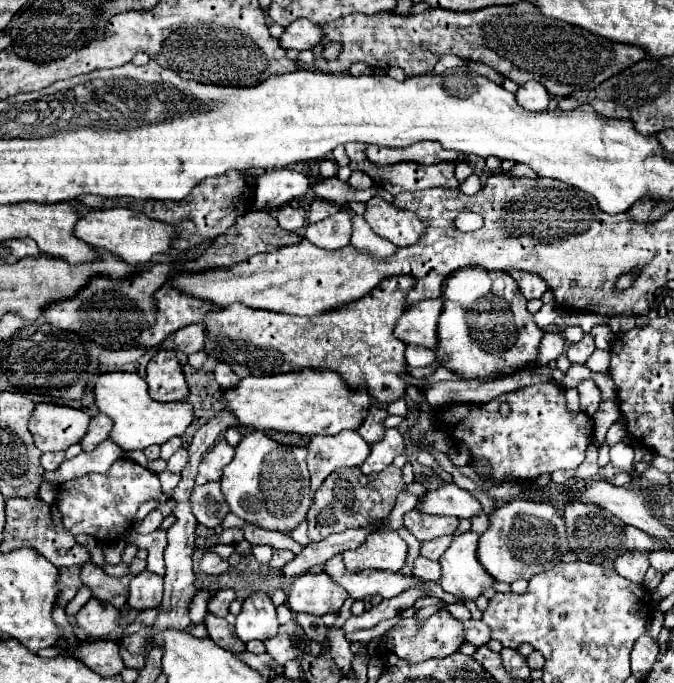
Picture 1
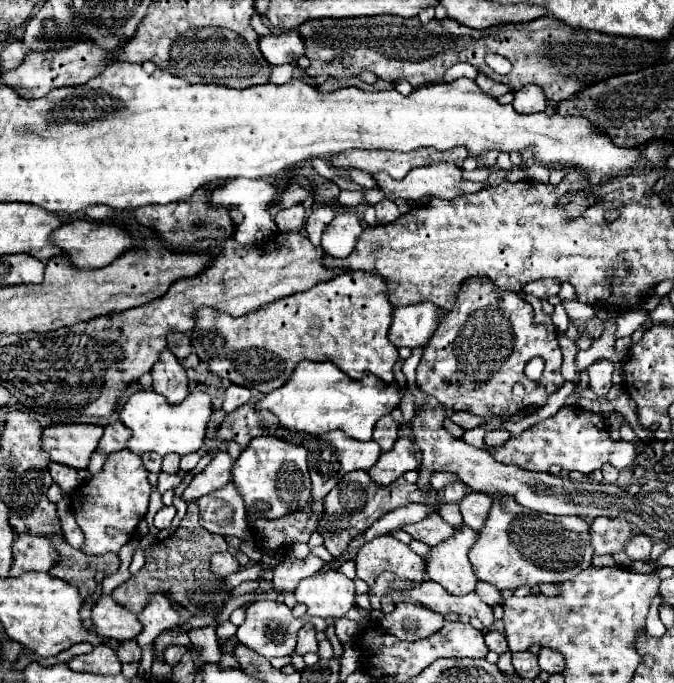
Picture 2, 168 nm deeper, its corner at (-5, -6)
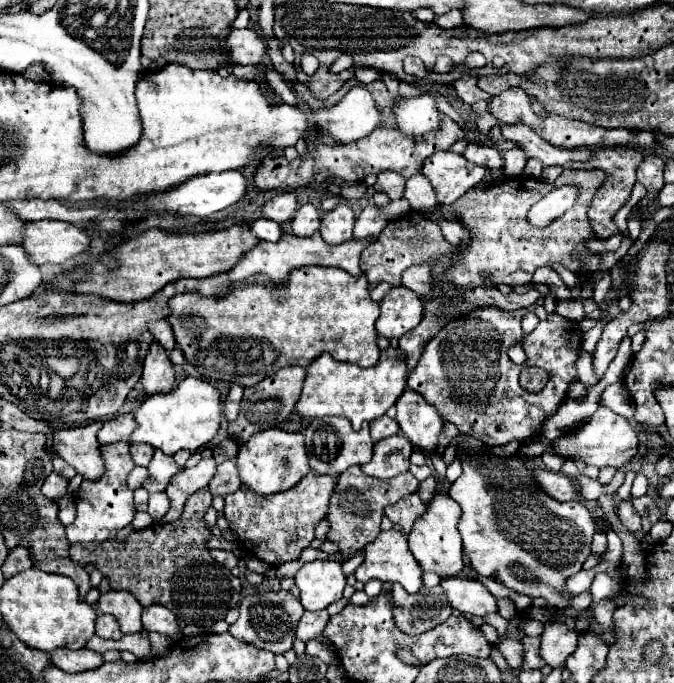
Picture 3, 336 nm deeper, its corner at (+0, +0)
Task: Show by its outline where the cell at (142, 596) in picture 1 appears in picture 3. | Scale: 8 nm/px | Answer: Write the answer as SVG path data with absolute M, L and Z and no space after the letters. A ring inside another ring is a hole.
M152 604L152 606L144 608L144 612L142 612L142 626L148 632L160 632L160 634L170 636L170 638L180 634L176 616L162 604Z

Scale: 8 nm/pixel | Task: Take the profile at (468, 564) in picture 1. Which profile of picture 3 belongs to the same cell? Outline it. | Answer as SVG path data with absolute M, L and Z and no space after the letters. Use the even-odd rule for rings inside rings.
M436 494L432 498L432 502L428 504L428 510L424 514L424 518L416 520L416 526L410 532L410 550L416 558L416 562L420 564L420 568L424 572L434 572L438 576L446 576L446 578L454 578L462 572L464 568L464 552L460 546L460 534L458 534L458 522L460 522L460 506L450 498L450 496L442 496Z

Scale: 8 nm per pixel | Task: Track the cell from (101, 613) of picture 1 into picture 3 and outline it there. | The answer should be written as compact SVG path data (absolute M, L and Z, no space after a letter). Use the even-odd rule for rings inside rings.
M126 590L104 592L96 602L96 608L102 614L112 614L118 620L122 634L136 634L142 630L142 622L140 622L142 606Z

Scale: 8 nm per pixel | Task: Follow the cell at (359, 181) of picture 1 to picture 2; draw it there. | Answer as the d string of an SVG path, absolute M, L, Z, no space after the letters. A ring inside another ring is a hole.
M343 190L343 192L339 194L337 202L339 202L341 206L347 206L347 208L351 208L351 206L359 206L359 204L363 202L363 192L351 192L351 190Z

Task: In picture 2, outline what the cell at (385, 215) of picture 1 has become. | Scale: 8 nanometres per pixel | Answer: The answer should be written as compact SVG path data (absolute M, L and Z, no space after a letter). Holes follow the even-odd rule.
M389 200L379 202L375 208L377 208L377 216L379 216L381 220L385 220L385 222L393 222L393 220L399 218L397 206L393 206L393 202L389 202Z

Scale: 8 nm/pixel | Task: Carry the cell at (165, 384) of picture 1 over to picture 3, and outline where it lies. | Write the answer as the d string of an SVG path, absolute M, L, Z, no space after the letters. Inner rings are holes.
M154 342L150 346L148 356L144 358L144 372L142 372L142 386L146 394L156 392L170 392L174 388L174 366L166 354L166 350Z

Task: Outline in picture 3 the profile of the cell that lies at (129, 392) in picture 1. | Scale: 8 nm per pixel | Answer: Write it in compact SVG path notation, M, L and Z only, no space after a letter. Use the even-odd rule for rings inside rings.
M184 378L172 392L168 394L152 394L146 396L134 410L134 420L138 428L132 434L132 442L144 442L162 450L164 454L176 454L178 450L196 452L206 446L218 432L222 412L220 412L220 392L198 378Z

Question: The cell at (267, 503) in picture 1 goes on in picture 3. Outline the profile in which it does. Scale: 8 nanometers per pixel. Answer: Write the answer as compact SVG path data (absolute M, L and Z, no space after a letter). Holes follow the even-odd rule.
M270 428L270 430L258 432L248 442L244 442L240 446L240 452L236 456L236 466L240 472L240 480L254 494L270 496L270 494L286 492L292 486L296 486L310 472L304 436L300 432L290 434L290 432L284 432L280 428Z

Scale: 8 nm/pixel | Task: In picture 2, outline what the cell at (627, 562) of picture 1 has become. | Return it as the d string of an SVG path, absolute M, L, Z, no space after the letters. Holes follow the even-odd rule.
M633 534L633 540L629 540L629 544L625 544L625 552L631 560L645 560L651 554L651 546L653 546L653 542L649 540L649 536Z

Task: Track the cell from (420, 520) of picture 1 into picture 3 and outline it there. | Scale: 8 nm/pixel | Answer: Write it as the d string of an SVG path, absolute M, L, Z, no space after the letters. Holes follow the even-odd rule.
M410 494L408 498L402 498L400 502L388 506L386 516L406 532L412 530L416 518L420 518L426 512L426 504L420 500L418 494Z

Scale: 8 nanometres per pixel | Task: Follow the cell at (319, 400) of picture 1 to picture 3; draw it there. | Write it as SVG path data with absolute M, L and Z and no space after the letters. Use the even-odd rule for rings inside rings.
M396 348L382 350L380 362L374 368L360 368L356 364L336 362L328 352L320 354L308 368L302 394L296 402L296 414L302 418L344 416L360 430L362 422L372 422L386 414L386 410L400 398L406 388L406 362Z

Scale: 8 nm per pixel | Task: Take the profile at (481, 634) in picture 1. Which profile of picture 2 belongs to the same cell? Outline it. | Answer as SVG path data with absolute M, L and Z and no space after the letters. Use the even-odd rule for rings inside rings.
M489 632L489 634L485 636L485 642L487 642L487 646L489 646L491 652L497 652L497 654L509 652L509 646L507 646L505 636L499 634L499 632Z

